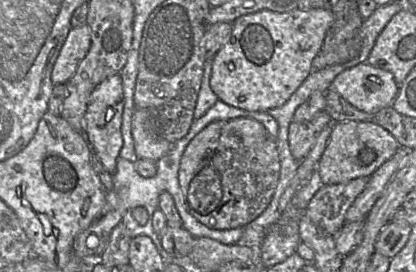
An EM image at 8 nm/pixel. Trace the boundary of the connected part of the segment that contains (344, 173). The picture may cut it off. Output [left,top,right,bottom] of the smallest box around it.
[318,121,399,185]

